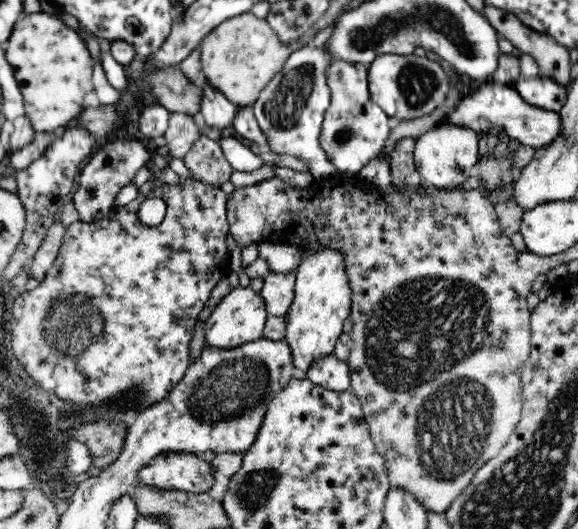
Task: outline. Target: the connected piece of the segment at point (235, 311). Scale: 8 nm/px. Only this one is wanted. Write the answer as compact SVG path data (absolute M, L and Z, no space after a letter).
M251 287L233 288L229 295L221 299L221 302L204 323L205 342L210 348L229 349L244 345L249 341L262 339L268 315L266 303L259 292Z

